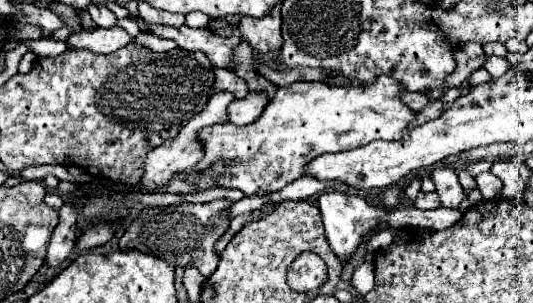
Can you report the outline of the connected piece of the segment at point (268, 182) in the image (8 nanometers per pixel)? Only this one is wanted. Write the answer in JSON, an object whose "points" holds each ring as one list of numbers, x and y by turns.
{"points":[[381,73,363,87,335,87,317,81,297,81,281,87,255,123,245,127,231,123,205,127,199,135,205,157,197,163,197,169,209,167,215,159,229,159,233,167,219,177,221,187,241,189,245,195,279,191,299,179,303,163,315,155,347,151,375,139,401,139,417,115,401,101,403,91,405,87,389,73]]}

